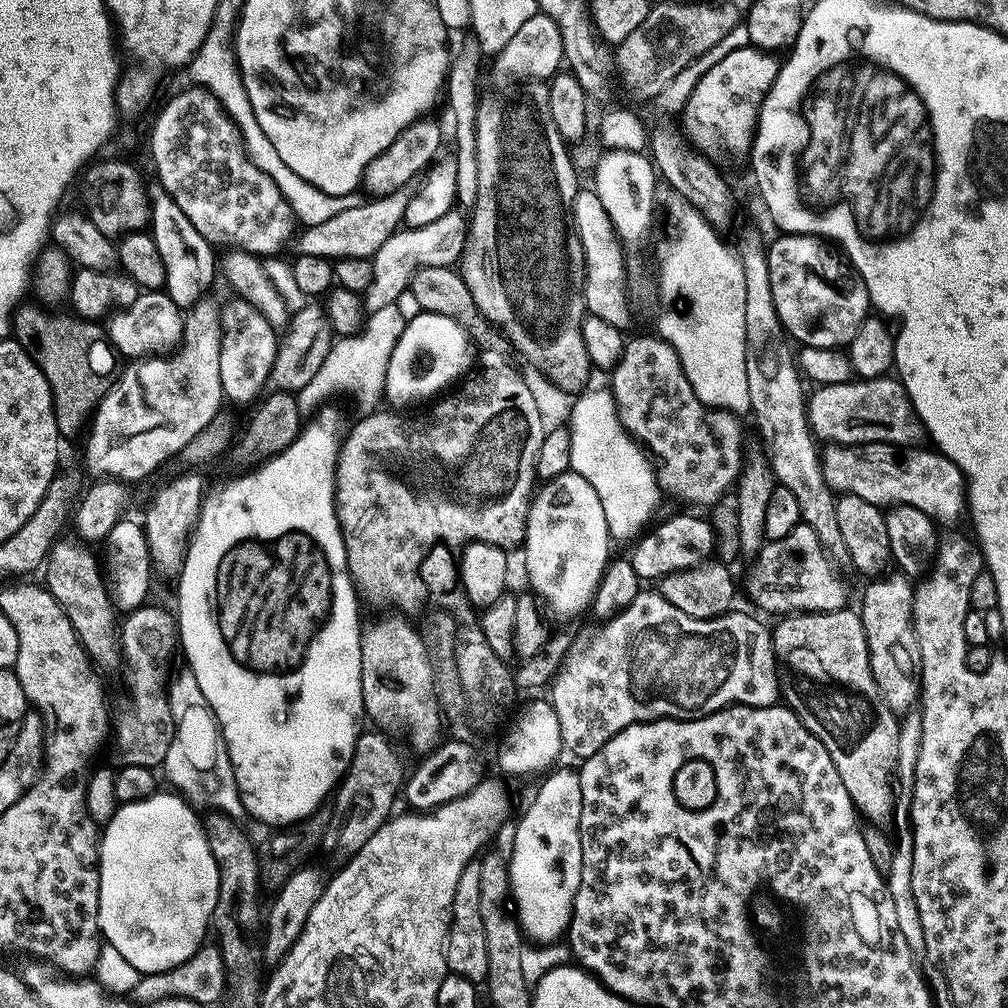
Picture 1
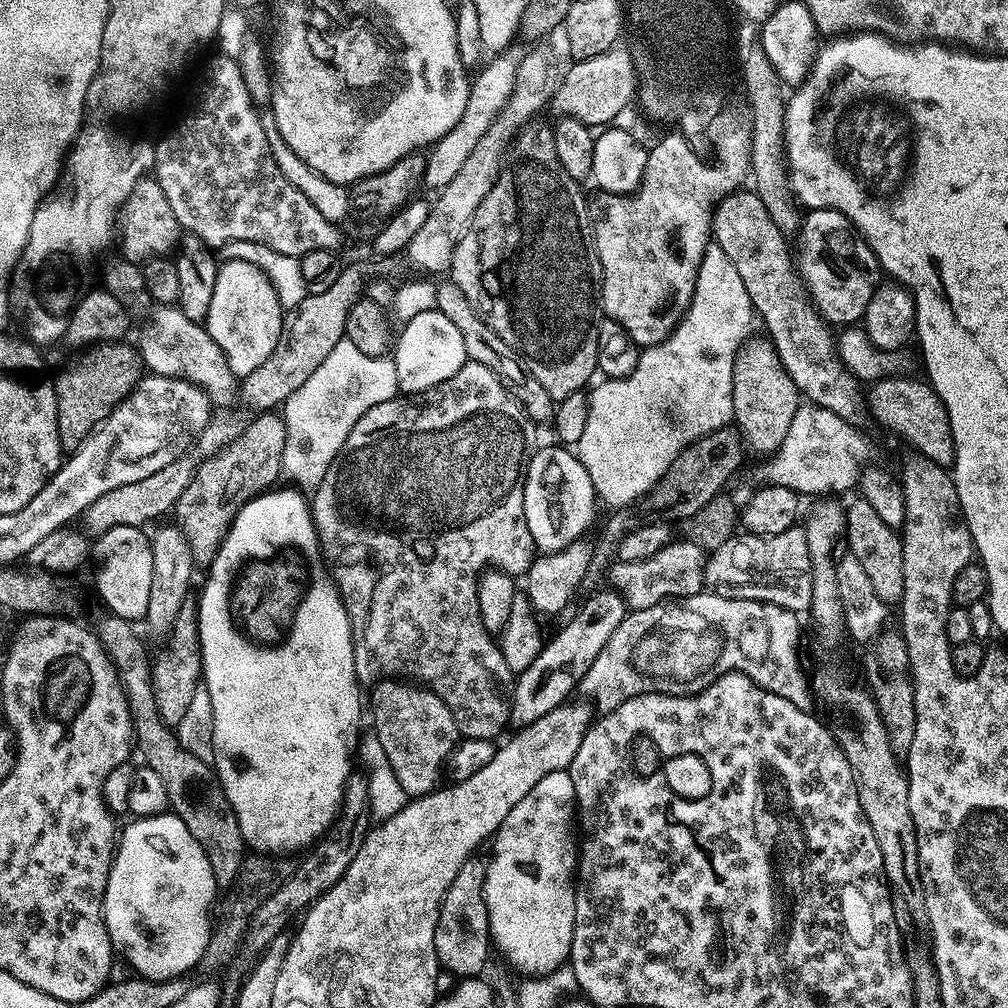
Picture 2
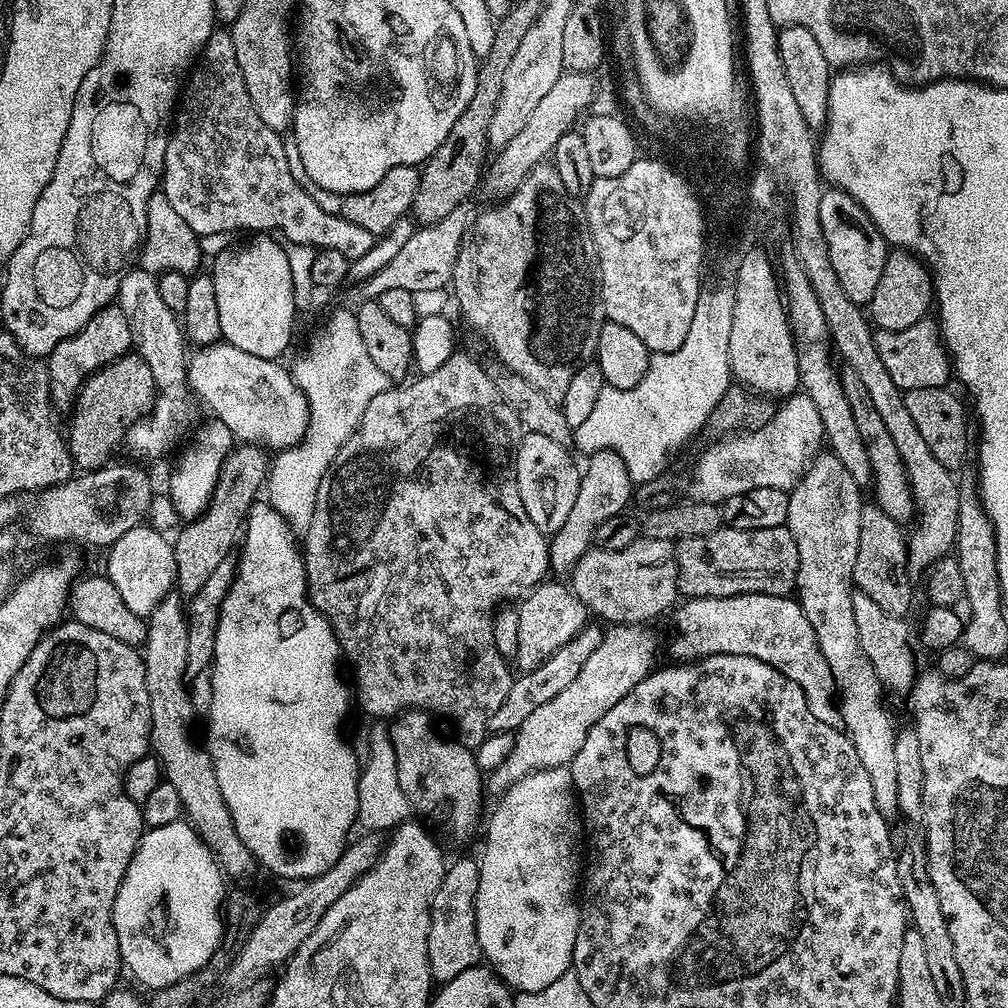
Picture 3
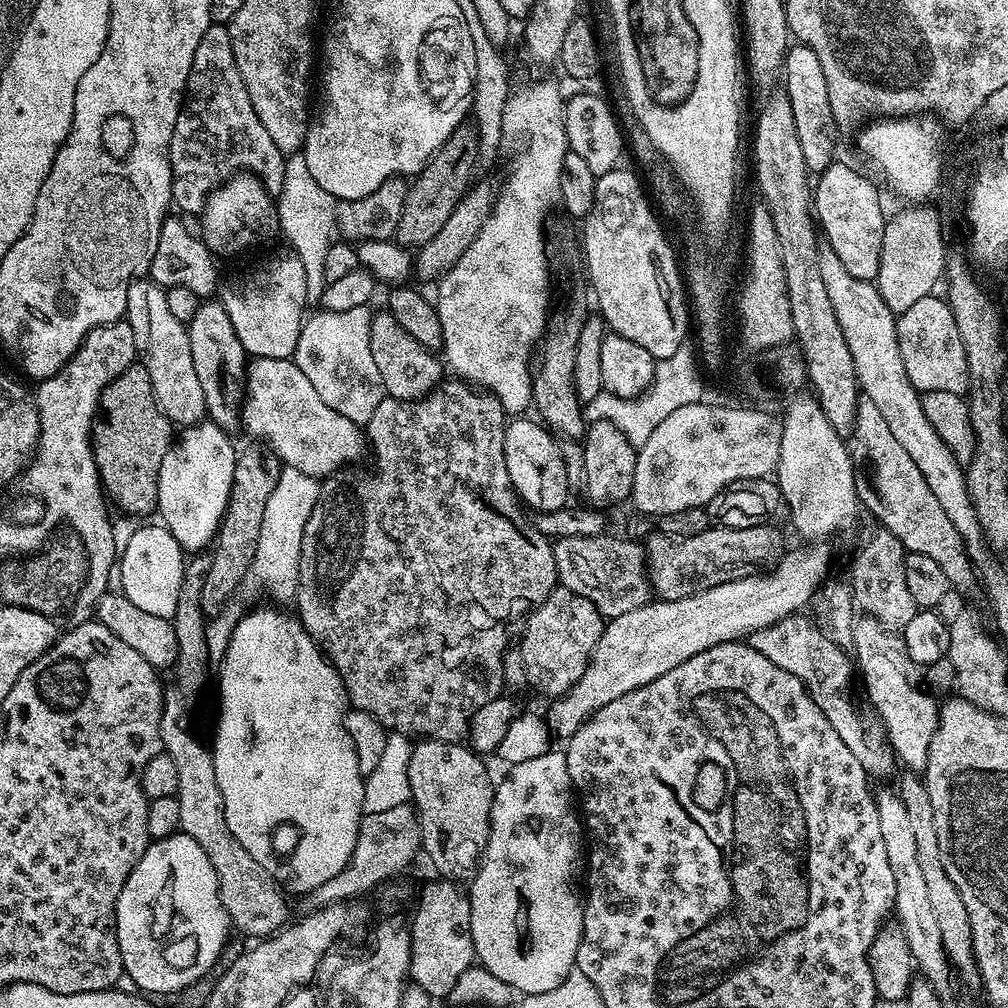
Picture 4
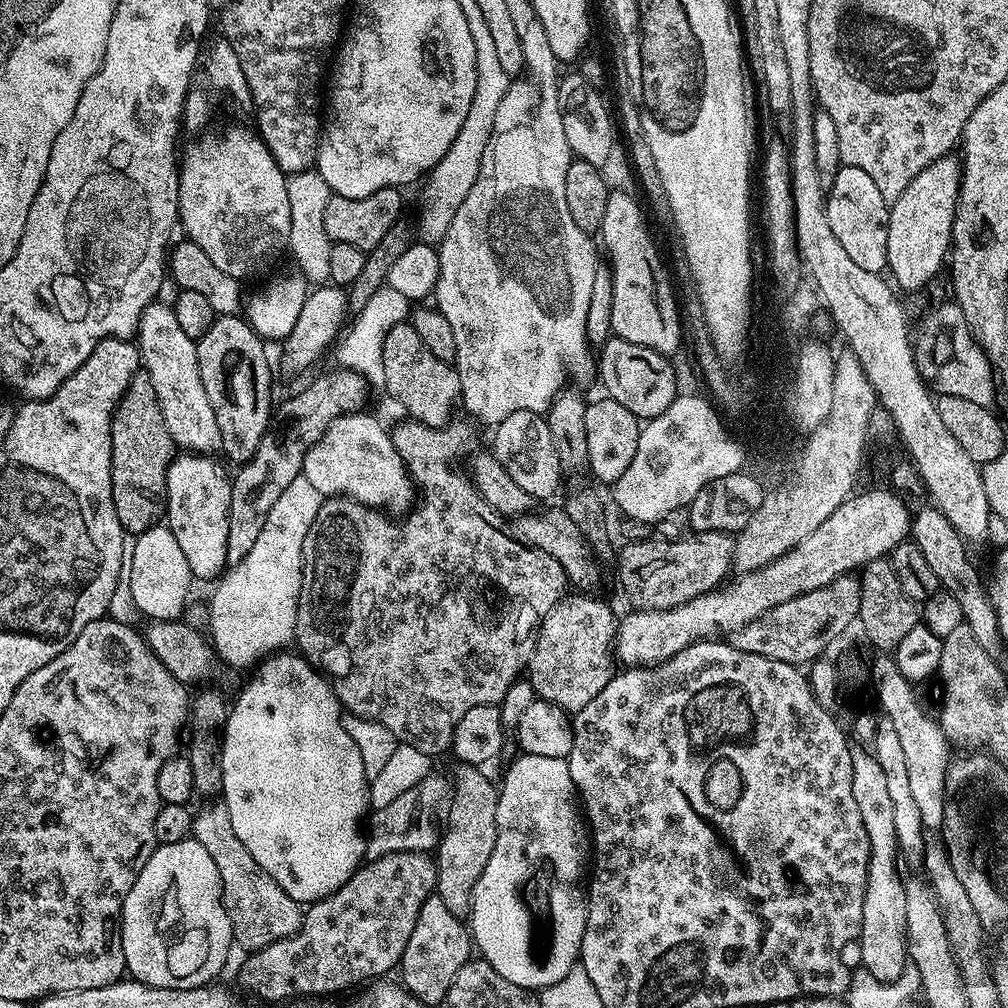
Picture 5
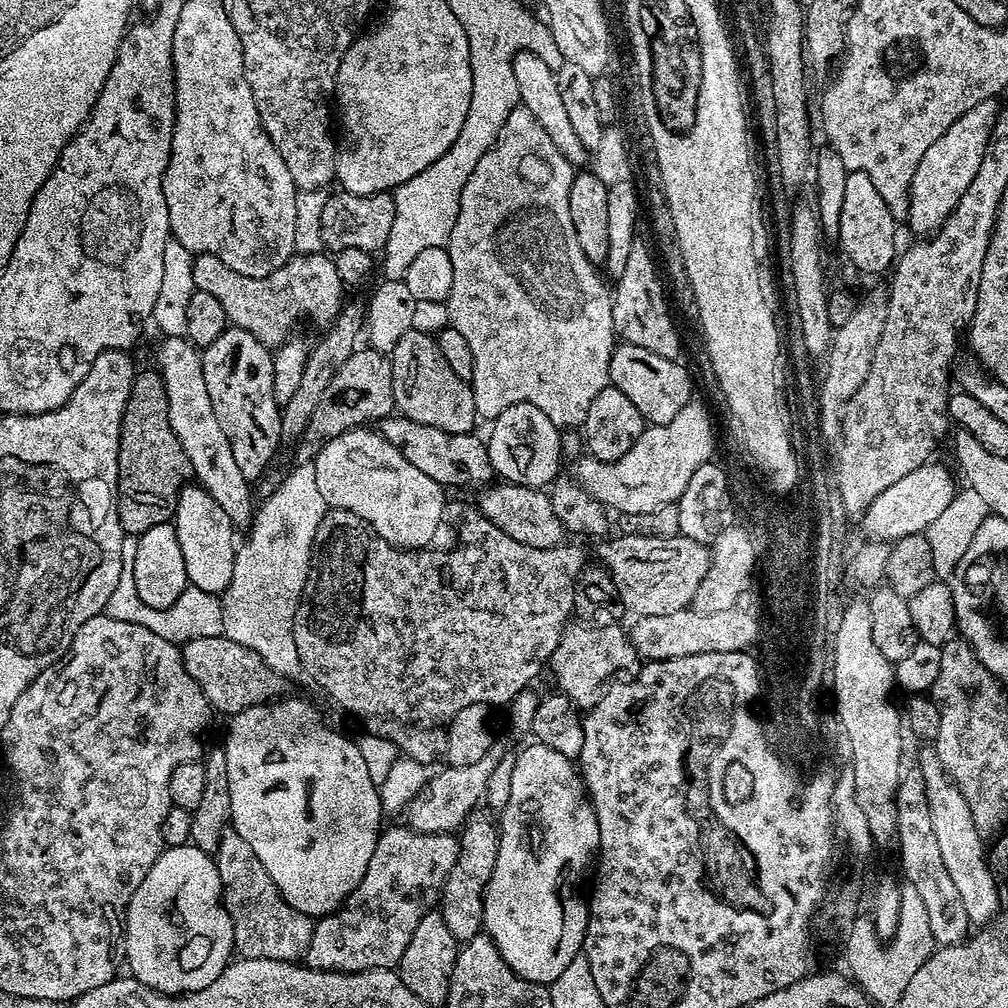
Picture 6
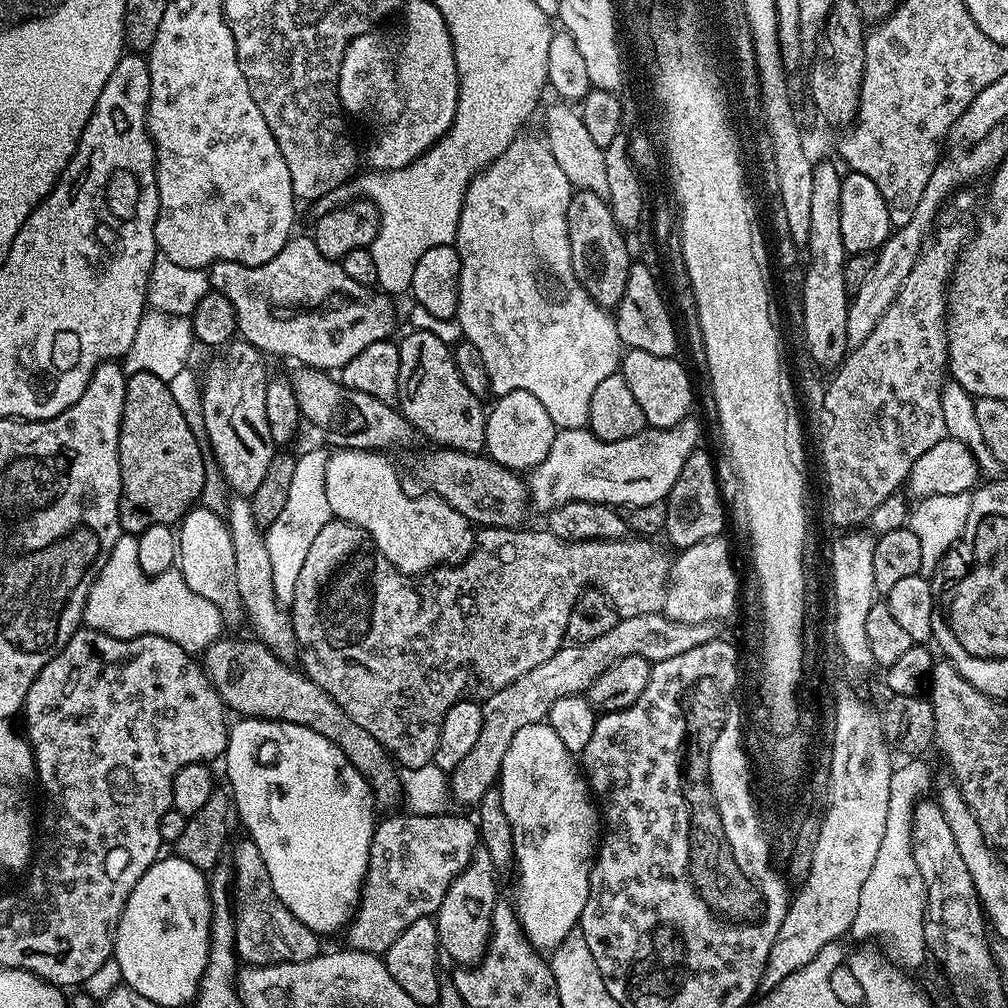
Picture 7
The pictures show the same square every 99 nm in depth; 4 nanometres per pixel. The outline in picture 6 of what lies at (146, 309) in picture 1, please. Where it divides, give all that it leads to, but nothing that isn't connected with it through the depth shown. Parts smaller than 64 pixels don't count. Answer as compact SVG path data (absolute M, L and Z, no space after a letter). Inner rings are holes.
M357 426L349 432L338 434L315 458L317 468L318 491L321 492L328 508L350 510L350 514L358 514L393 548L405 550L424 550L436 540L440 527L444 524L444 492L445 489L434 478L422 474L422 470L410 466L403 452L388 441L379 431L371 432L368 426Z

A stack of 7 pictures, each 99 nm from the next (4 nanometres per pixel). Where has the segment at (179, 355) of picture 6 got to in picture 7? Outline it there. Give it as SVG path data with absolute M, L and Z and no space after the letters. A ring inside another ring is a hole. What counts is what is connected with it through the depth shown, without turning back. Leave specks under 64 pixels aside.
M233 495L226 504L226 519L228 529L232 535L234 542L234 571L238 577L238 594L240 595L240 603L244 606L247 619L252 619L252 624L256 627L255 635L260 643L265 644L271 652L276 653L281 658L292 658L297 655L296 635L292 629L292 617L286 611L285 605L280 603L280 599L276 597L274 590L274 570L270 566L270 554L266 550L266 542L264 541L264 532L262 525L254 518L254 510L252 509L251 499L243 496Z

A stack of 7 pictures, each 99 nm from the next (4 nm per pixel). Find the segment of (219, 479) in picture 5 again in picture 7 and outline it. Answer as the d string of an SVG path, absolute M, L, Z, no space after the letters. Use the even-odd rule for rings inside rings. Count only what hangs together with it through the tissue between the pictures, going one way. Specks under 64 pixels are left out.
M205 506L191 508L178 525L178 569L194 592L214 603L229 625L245 615L238 594L238 577L234 571L234 542L227 519L219 511Z

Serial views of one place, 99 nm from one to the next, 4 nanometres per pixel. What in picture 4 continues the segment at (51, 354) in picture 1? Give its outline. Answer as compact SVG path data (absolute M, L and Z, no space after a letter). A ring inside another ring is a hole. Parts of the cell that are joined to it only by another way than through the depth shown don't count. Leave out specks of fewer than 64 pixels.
M137 362L122 370L122 374L102 390L100 407L92 424L92 453L107 497L113 499L126 515L148 516L157 511L158 470L162 470L162 458L166 458L166 450L174 443L172 431L174 425L154 398L154 386L150 386L150 373L144 364Z

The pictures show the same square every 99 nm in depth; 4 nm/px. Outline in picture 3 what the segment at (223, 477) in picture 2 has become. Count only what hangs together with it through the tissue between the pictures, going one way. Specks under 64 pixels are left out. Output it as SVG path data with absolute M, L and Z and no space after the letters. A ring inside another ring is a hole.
M243 443L233 447L220 467L218 482L204 511L195 520L185 523L183 525L185 528L174 536L172 546L176 563L174 582L181 597L190 598L198 594L198 590L206 586L210 574L214 574L214 569L233 555L238 537L245 527L248 512L259 497L256 495L259 492L261 495L266 484L270 460L265 455L267 453L259 445ZM232 547L234 547L233 552Z

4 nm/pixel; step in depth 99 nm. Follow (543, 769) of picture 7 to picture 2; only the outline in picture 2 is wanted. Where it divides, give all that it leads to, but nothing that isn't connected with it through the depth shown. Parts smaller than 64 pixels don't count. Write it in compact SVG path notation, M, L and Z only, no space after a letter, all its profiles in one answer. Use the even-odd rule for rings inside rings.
M566 770L563 772L555 772L554 774L546 774L546 778L542 778L542 782L538 782L538 786L534 786L534 790L530 790L530 794L526 794L526 798L522 798L522 802L518 802L518 806L514 806L514 810L510 810L510 814L506 814L506 822L502 822L502 826L494 839L491 841L492 861L487 861L486 882L484 883L484 901L486 902L486 910L488 911L488 921L490 922L490 930L492 932L492 944L517 968L518 971L524 972L525 977L545 976L548 972L553 972L565 963L572 955L572 939L574 938L574 914L576 913L576 881L578 879L578 836L574 831L574 821L577 819L578 809L576 807L576 795L574 794L574 782L572 775Z

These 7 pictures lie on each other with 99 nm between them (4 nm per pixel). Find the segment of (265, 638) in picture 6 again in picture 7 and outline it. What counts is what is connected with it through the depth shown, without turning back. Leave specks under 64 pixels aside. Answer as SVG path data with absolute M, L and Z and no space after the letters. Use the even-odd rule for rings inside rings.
M314 448L297 457L286 506L282 514L278 514L278 518L274 518L274 522L267 525L264 532L270 566L274 570L274 590L280 603L285 606L292 603L298 574L302 570L302 562L306 562L306 554L310 550L310 542L314 542L314 534L318 534L318 530L322 530L322 526L326 526L334 518L330 502L326 498L326 466L329 455L329 449Z

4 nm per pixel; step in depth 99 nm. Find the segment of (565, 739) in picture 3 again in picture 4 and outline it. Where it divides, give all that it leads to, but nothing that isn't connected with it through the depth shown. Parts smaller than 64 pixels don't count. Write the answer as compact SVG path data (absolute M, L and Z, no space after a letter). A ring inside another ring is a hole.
M812 542L809 548L796 548L793 552L785 551L771 570L765 570L755 576L740 578L734 582L724 582L722 586L710 586L698 594L690 594L677 600L653 599L647 604L638 606L638 610L630 610L630 614L613 616L605 623L604 632L592 651L590 662L578 678L576 685L565 696L551 701L552 709L546 712L549 728L557 737L573 736L606 702L614 702L614 698L622 698L622 694L630 694L630 690L638 690L638 686L646 686L654 682L654 678L662 678L662 674L670 674L674 666L682 666L694 654L702 654L702 650L710 650L719 644L731 644L743 641L758 630L768 628L784 620L787 616L797 615L803 604L811 605L820 591L820 585L829 579L827 543Z

